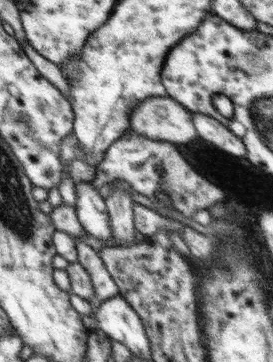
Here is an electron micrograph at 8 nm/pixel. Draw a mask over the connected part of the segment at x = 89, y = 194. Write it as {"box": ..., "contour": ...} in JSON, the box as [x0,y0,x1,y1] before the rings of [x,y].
{"box":[76,182,113,241],"contour":[[[90,182],[76,184],[76,215],[85,232],[100,241],[113,238],[104,197]]]}

